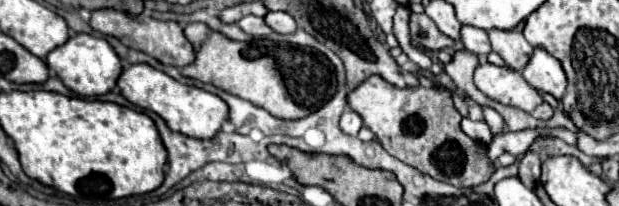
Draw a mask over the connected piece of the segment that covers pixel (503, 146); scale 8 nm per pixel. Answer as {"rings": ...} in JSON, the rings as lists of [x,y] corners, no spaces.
{"rings":[[[521,130],[521,132],[505,132],[505,134],[499,134],[495,136],[489,144],[487,144],[487,156],[489,156],[489,162],[497,162],[497,158],[505,152],[509,154],[523,154],[529,144],[535,140],[535,136],[539,134],[545,134],[545,130]]]}

